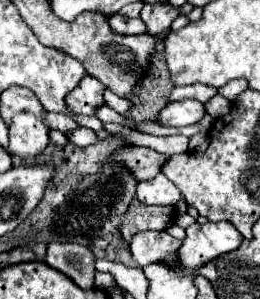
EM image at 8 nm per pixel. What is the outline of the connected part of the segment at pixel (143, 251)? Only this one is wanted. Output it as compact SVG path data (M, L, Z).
M155 230L139 232L129 242L131 256L139 266L147 266L153 262L165 262L169 266L175 266L177 246L179 246L179 240L173 240L165 230L163 232L155 232Z

